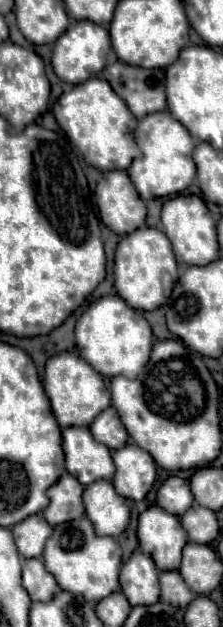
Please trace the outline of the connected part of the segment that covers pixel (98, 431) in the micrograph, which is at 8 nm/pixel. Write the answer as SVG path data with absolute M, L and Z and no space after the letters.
M113 406L103 410L103 414L99 414L99 418L95 418L95 422L89 426L89 430L97 442L105 444L111 450L123 448L127 444L127 430L121 424L119 414Z

